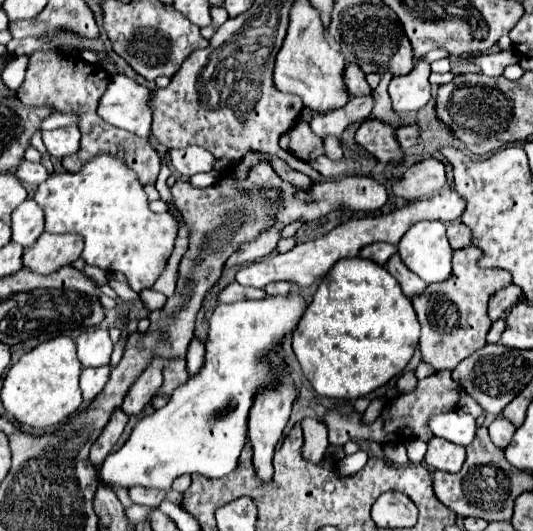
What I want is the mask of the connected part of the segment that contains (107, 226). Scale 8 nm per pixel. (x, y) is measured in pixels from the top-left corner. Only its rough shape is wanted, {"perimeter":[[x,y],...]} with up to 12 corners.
{"perimeter":[[100,154],[34,200],[46,230],[84,238],[87,265],[152,288],[176,220]]}

